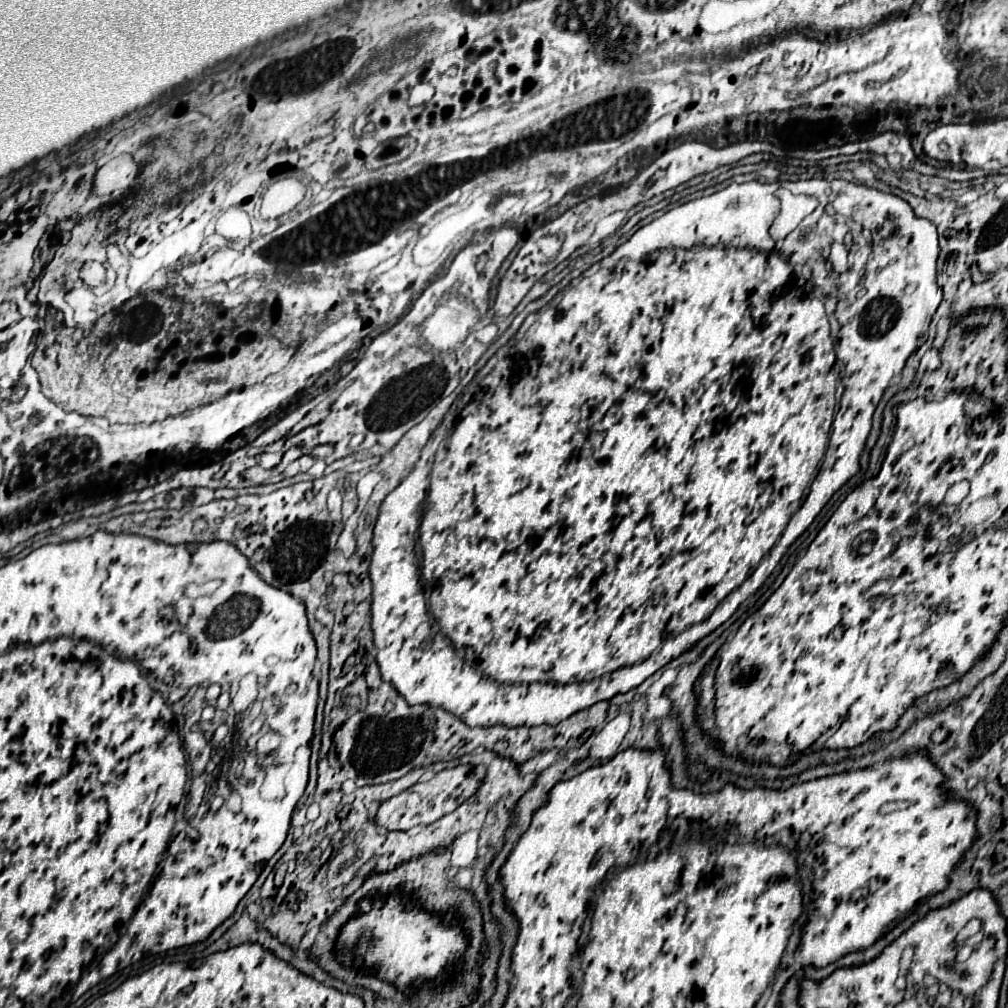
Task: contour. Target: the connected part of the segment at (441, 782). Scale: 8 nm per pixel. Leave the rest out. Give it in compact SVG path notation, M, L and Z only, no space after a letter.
M456 765L452 769L444 769L436 773L426 783L416 783L402 791L398 797L392 797L390 801L384 801L378 807L376 823L388 831L406 831L414 825L428 825L436 819L444 817L446 813L452 813L458 809L466 799L470 799L482 785L482 779L476 779L472 775L472 765Z

